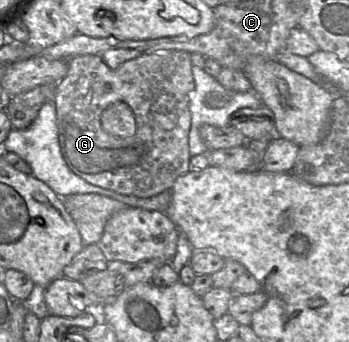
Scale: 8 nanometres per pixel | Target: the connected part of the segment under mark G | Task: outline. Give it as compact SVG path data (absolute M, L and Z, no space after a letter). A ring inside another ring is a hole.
M167 50L158 51L151 54L141 55L139 57L127 60L116 68L109 67L106 62L97 55L82 55L68 60L68 72L66 76L60 80L55 88L55 107L58 128L58 138L62 156L70 170L88 183L109 189L122 195L135 196L138 198L148 198L156 196L165 190L170 190L175 180L182 174L190 170L190 151L189 151L189 132L191 128L191 113L189 110L189 101L195 82L192 73L191 53L183 50ZM122 101L127 103L135 117L136 132L128 138L120 138L118 136L107 133L101 124L102 112L111 104Z

